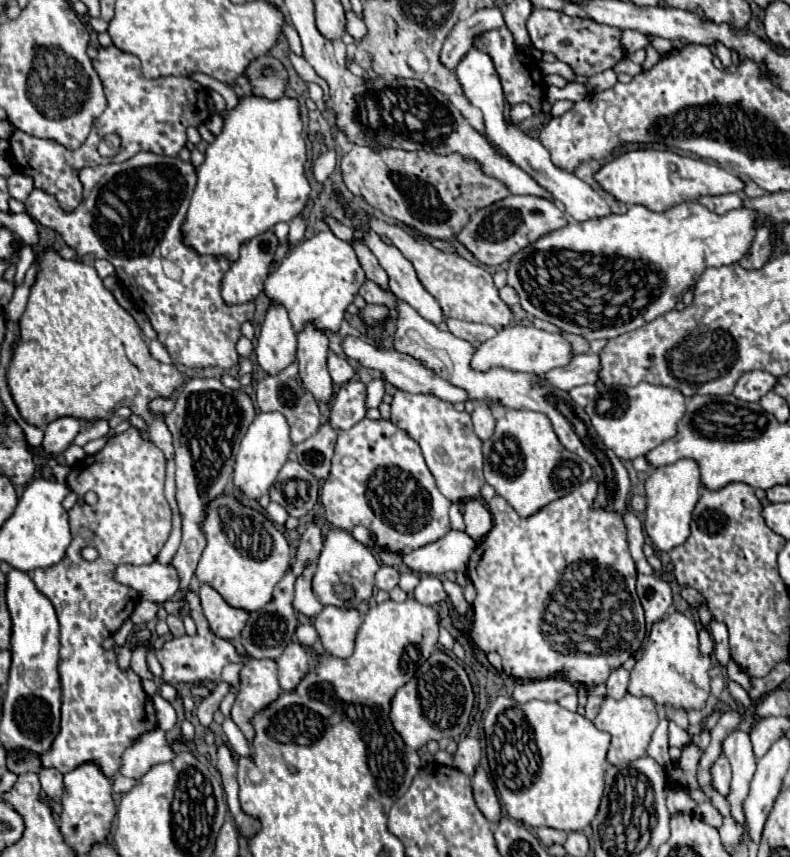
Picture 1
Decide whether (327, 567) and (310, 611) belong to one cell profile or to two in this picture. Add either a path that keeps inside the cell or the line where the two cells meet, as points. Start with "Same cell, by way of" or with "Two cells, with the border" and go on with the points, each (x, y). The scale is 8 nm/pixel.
Two cells, with the border (317, 562), (316, 572), (314, 573), (314, 578), (312, 579), (312, 591), (317, 595), (317, 598), (322, 602), (323, 606)

